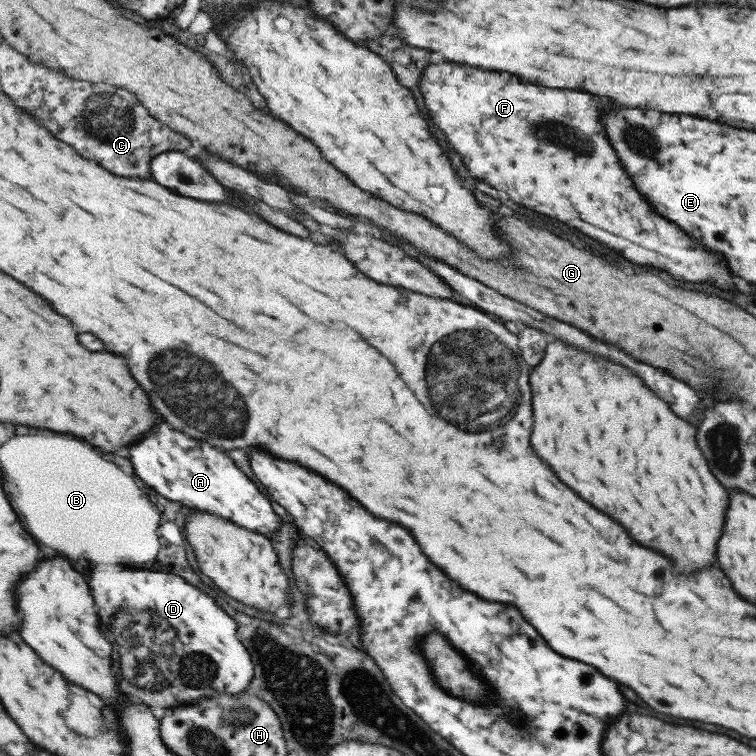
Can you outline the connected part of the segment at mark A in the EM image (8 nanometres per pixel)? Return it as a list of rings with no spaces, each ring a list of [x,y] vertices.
[[[157,422],[153,430],[139,442],[129,446],[135,472],[157,494],[197,511],[215,513],[235,521],[257,533],[271,536],[283,523],[273,510],[269,498],[227,454],[219,452],[209,442],[189,438],[185,431],[171,428],[167,422]]]

